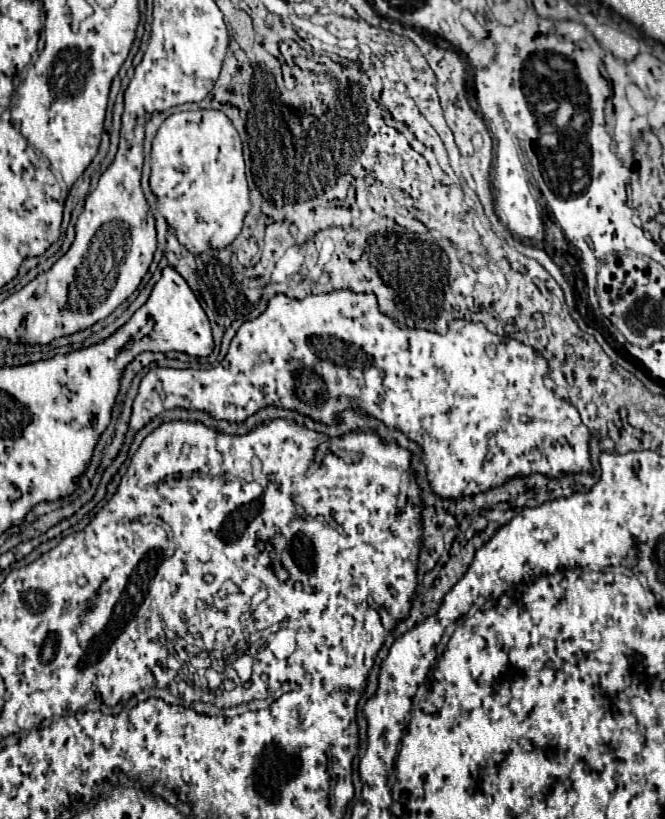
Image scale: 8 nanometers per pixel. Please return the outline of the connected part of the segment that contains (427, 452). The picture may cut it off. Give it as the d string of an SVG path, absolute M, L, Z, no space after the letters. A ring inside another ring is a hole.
M349 288L329 294L309 294L303 300L275 294L261 316L241 324L219 366L209 370L155 368L145 374L132 405L125 446L105 472L97 496L105 496L105 488L125 462L125 450L131 446L135 434L155 416L173 408L199 410L215 420L241 424L257 410L277 406L319 420L325 426L337 426L345 410L359 410L365 416L381 420L387 428L401 430L409 440L421 446L429 486L445 500L481 494L513 478L531 474L543 474L547 478L579 472L593 474L589 430L571 402L557 400L553 392L543 386L545 372L547 364L533 348L509 336L491 334L481 322L451 320L449 330L437 334L425 328L401 328L391 316L379 310L373 294L359 294ZM489 344L497 348L493 358L487 354Z

